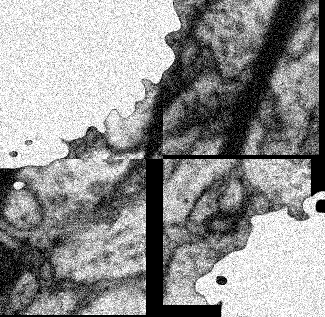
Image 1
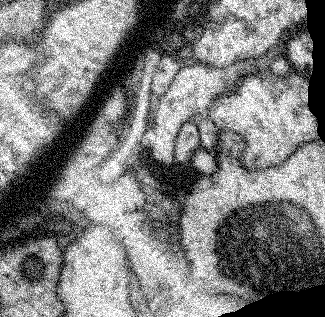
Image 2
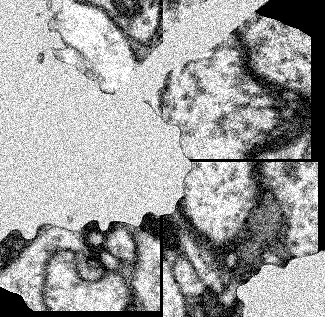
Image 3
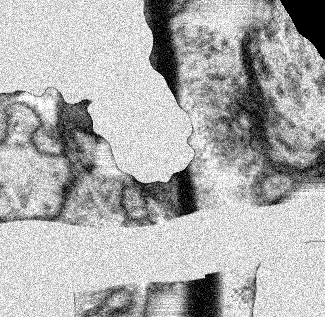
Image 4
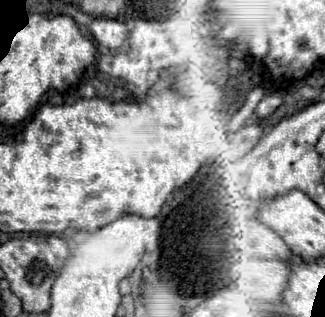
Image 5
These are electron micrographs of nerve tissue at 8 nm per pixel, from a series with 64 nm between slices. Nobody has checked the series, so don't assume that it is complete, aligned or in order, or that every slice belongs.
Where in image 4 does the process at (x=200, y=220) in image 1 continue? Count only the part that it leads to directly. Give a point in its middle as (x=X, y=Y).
(x=89, y=149)

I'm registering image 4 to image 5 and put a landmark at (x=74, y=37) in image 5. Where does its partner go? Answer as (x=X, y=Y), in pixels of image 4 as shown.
(x=293, y=163)

